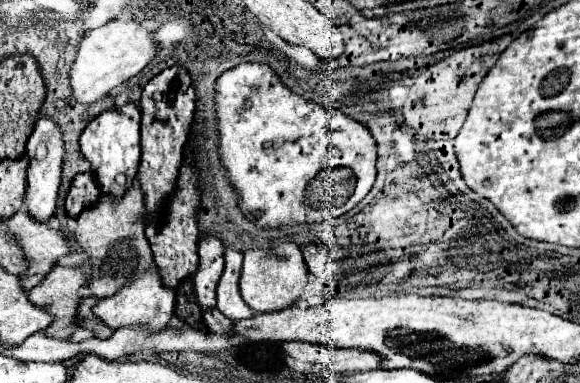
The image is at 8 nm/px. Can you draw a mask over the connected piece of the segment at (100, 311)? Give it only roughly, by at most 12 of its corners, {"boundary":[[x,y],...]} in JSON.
{"boundary":[[156,267],[94,315],[114,331],[146,325],[164,329],[174,315],[174,291]]}

